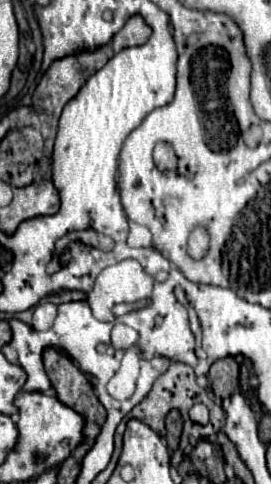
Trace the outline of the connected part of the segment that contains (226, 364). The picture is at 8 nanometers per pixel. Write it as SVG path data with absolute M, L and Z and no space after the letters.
M225 357L219 359L211 365L211 371L207 375L207 379L211 381L211 389L215 393L215 397L225 399L229 397L239 381L239 365L233 357Z

